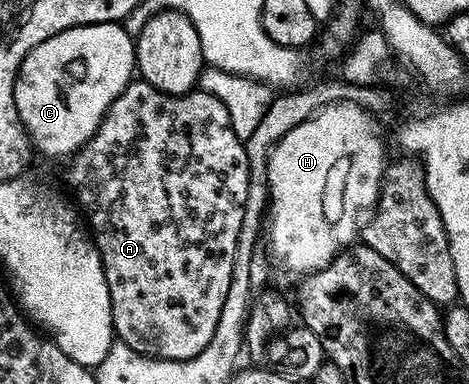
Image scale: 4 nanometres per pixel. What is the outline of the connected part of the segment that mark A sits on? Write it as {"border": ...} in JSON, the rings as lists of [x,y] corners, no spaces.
{"border":[[[134,79],[114,99],[113,104],[105,112],[105,117],[95,131],[95,135],[83,148],[72,154],[69,163],[65,181],[73,188],[74,195],[72,196],[91,230],[97,250],[101,253],[101,262],[105,268],[105,278],[111,295],[114,334],[134,351],[144,353],[149,357],[185,360],[199,355],[211,343],[216,323],[219,322],[220,311],[223,310],[224,301],[228,298],[235,247],[238,242],[240,224],[243,223],[244,203],[247,201],[249,175],[247,151],[244,140],[237,138],[232,129],[231,115],[227,107],[213,94],[194,91],[172,97],[170,93],[159,91],[151,83]]]}

